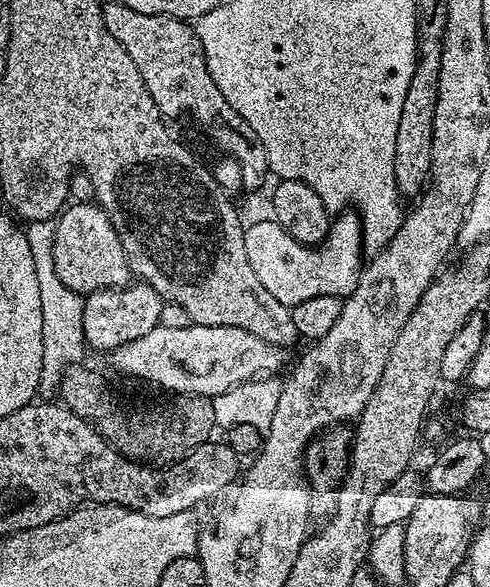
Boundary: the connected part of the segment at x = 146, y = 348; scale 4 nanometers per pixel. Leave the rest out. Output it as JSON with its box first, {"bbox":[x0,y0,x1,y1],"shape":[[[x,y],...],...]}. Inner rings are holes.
{"bbox":[108,323,286,398],"shape":[[[193,323],[184,326],[184,330],[161,326],[148,330],[144,338],[136,338],[115,348],[109,353],[108,360],[116,371],[147,380],[158,388],[167,388],[167,393],[213,398],[263,374],[281,373],[286,356],[280,346],[272,346],[264,342],[264,338],[256,338],[256,334],[248,334],[248,330],[243,328]]]}

